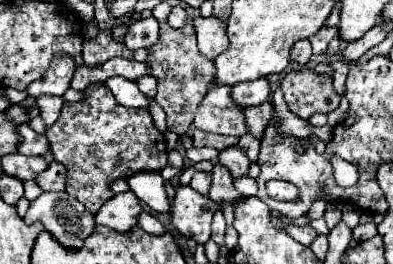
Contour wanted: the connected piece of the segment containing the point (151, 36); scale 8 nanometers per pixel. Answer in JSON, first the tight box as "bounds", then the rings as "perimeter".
{"bounds":[123,17,159,51],"perimeter":[[[147,17],[147,19],[139,19],[127,27],[123,43],[127,49],[135,51],[139,47],[155,45],[157,39],[159,39],[159,23],[155,17]]]}

